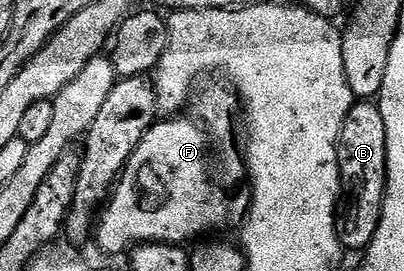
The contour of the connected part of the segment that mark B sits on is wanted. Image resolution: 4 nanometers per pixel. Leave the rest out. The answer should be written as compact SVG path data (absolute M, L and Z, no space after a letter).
M357 100L342 123L336 144L340 168L340 203L336 207L336 230L345 250L367 250L378 231L384 210L384 192L388 186L386 123L382 123L379 104Z

